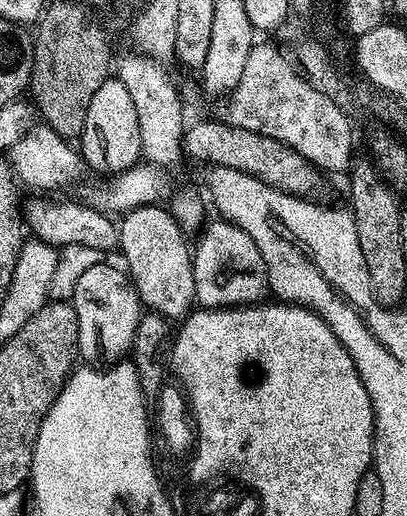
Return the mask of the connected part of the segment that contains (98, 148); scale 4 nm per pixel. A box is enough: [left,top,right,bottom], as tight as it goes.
[80,78,142,174]

